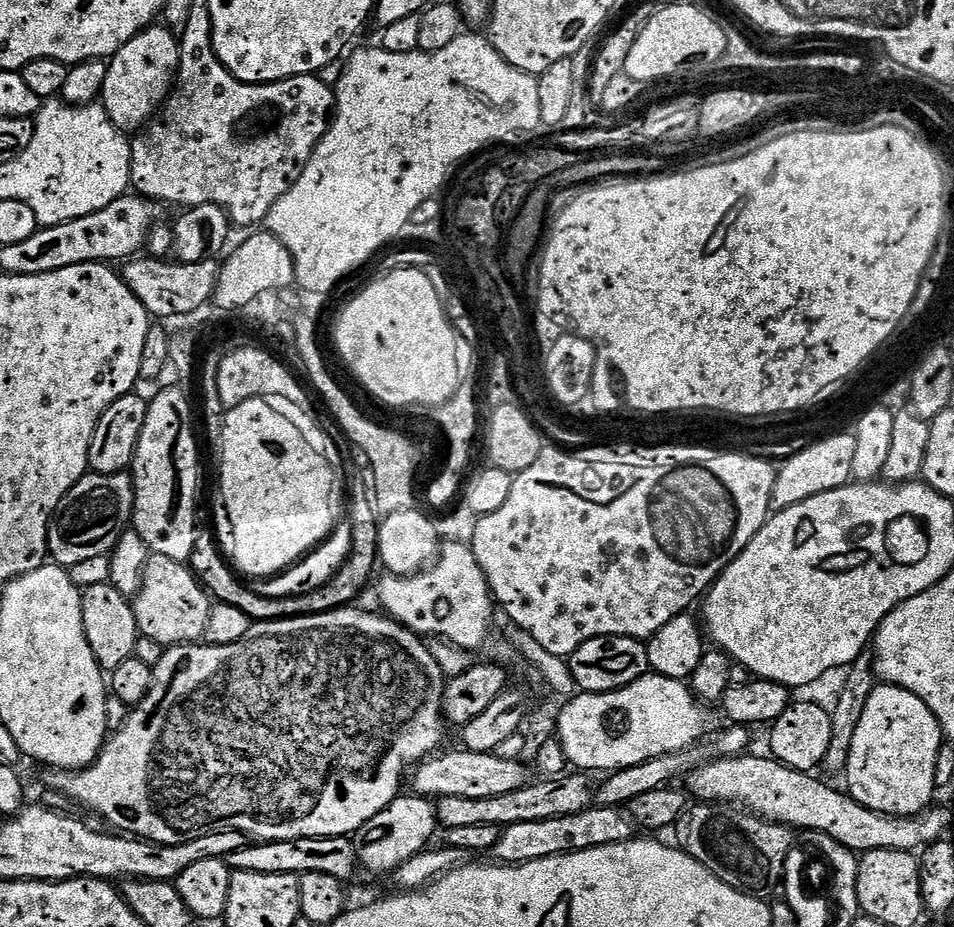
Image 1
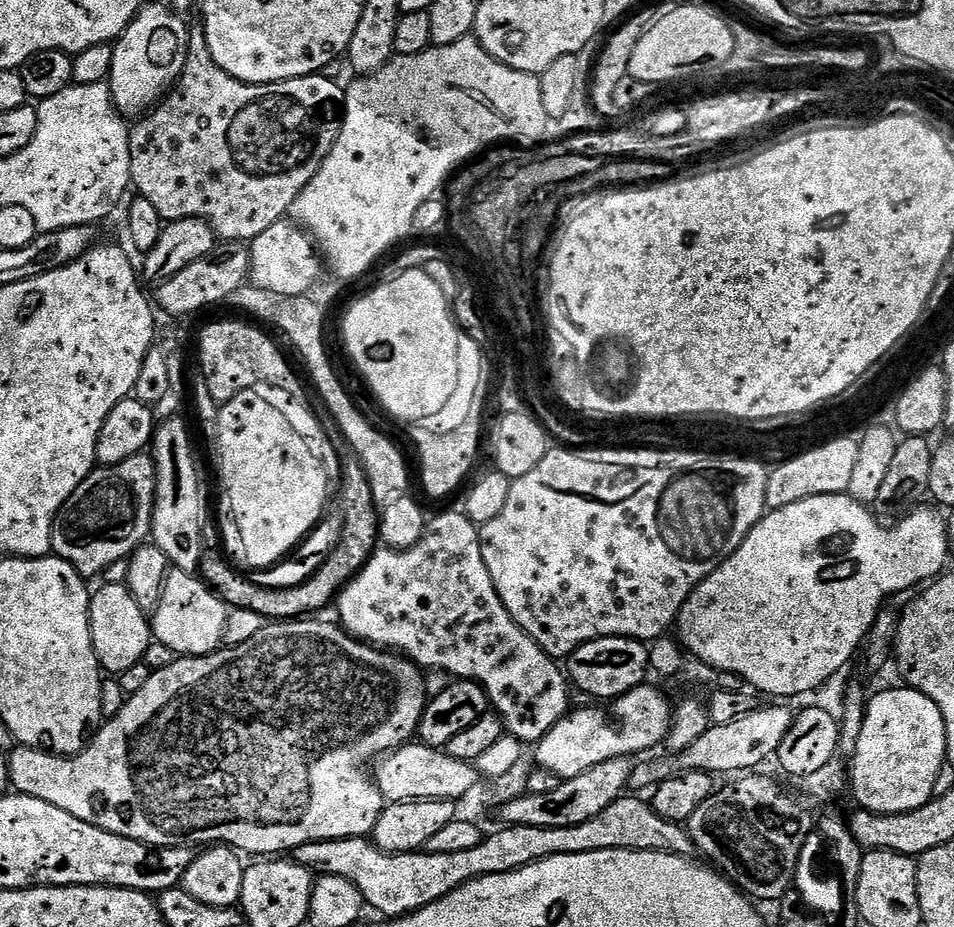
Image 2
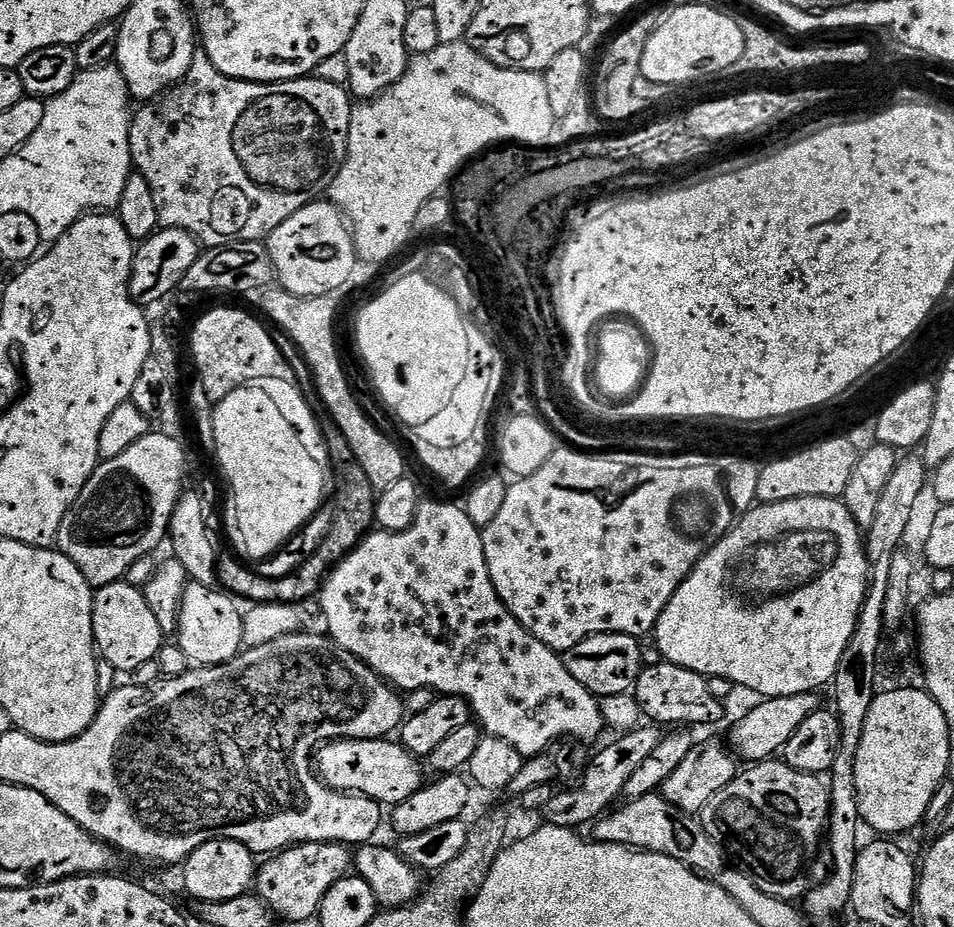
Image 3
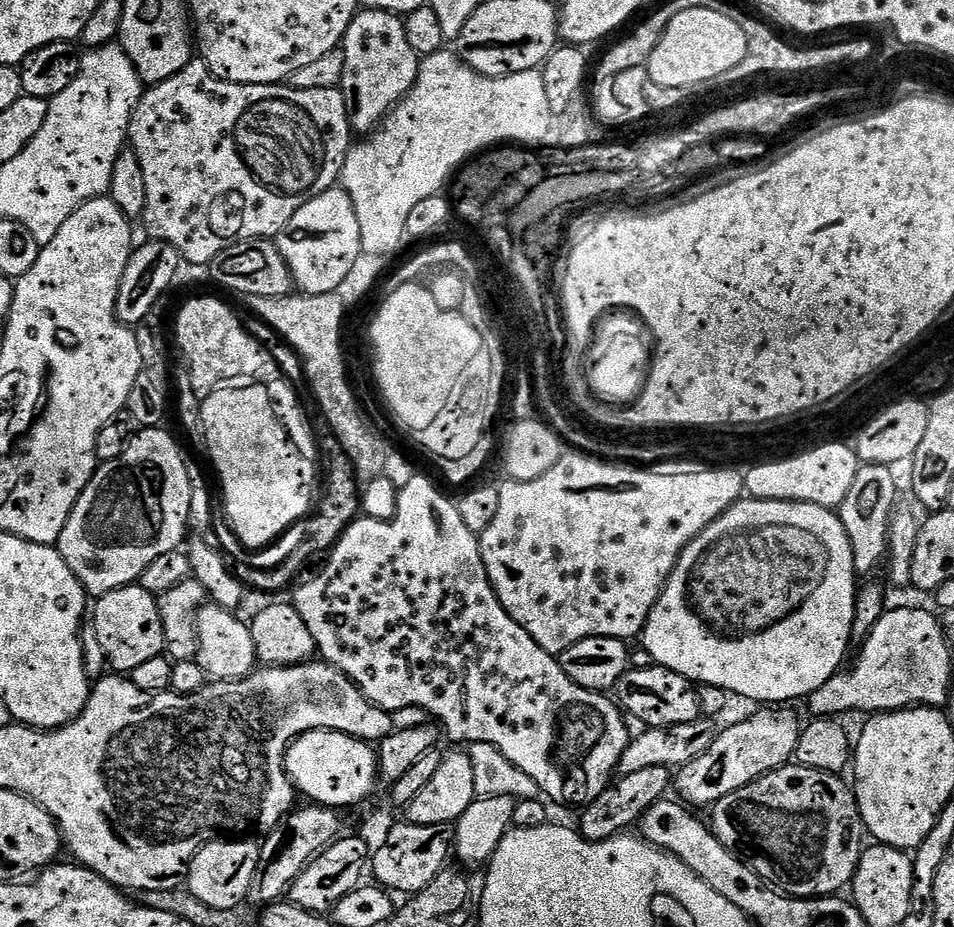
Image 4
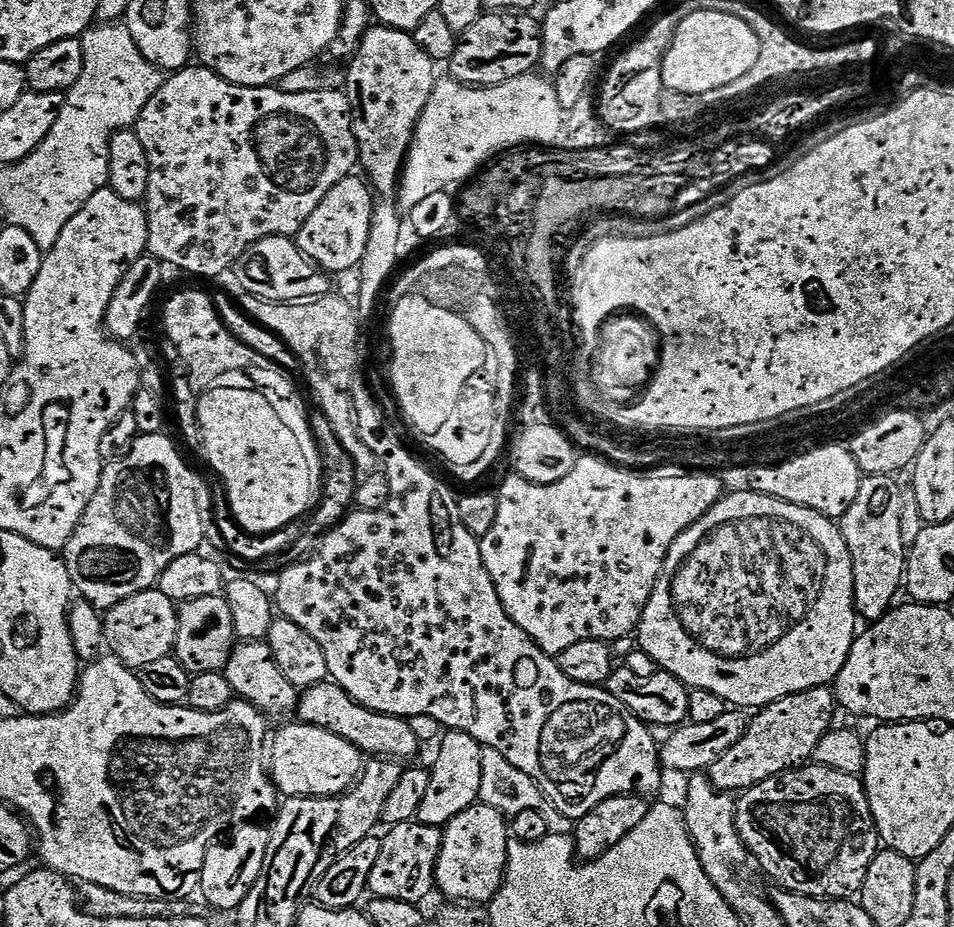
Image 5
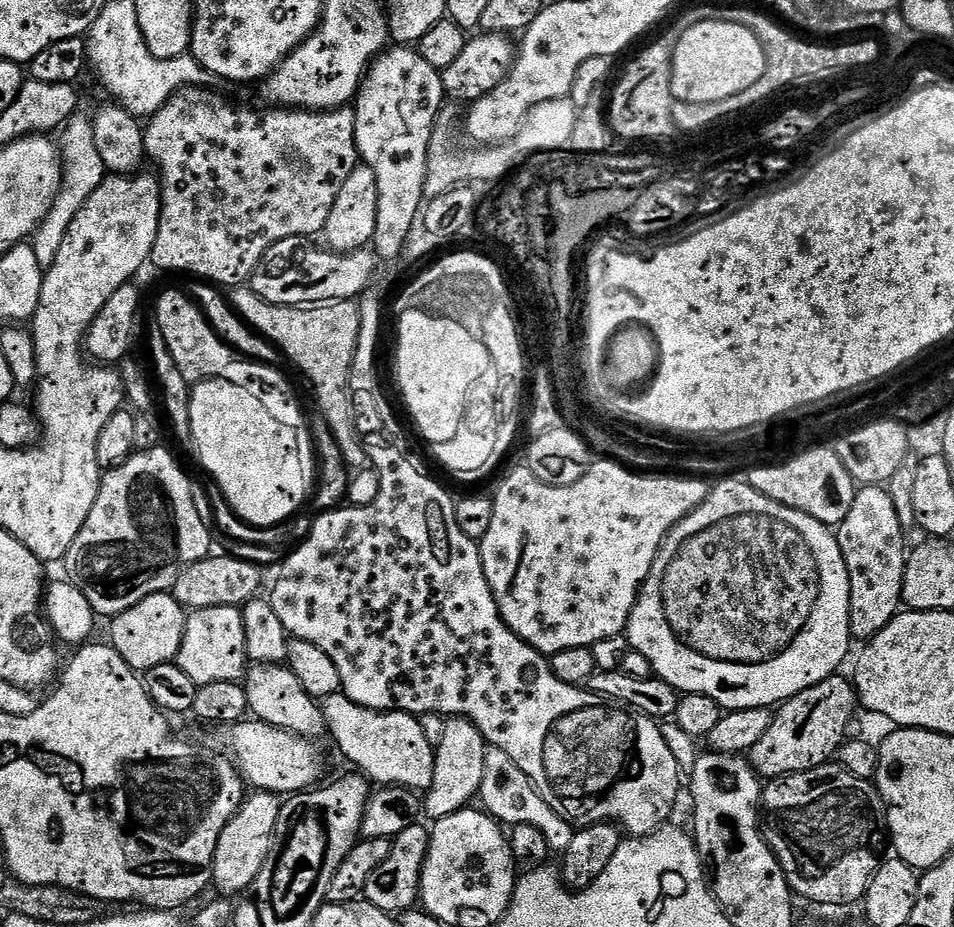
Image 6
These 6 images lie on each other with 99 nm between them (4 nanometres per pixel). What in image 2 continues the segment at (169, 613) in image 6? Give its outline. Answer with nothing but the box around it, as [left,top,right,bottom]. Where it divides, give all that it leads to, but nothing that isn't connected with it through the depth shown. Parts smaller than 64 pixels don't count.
[88,583,154,674]

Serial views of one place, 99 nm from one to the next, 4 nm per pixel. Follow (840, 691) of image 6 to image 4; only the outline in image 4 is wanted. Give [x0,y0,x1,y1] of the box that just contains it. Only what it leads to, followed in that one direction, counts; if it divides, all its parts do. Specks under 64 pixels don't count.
[679,706,802,809]

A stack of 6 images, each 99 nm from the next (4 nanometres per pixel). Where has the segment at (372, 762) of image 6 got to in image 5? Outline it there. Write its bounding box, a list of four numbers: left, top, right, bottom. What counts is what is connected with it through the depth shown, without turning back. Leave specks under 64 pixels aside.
[298,682,421,758]

